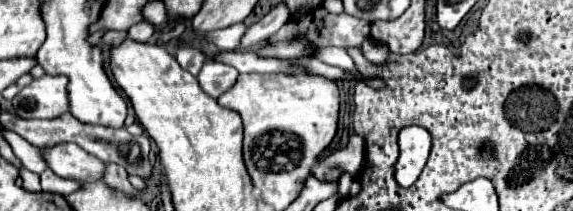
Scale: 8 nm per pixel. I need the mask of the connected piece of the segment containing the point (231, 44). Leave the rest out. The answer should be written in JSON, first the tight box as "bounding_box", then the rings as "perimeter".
{"bounding_box":[205,23,245,51],"perimeter":[[[235,23],[229,25],[225,29],[215,29],[215,31],[207,31],[205,33],[205,41],[213,43],[219,51],[231,51],[239,47],[239,39],[245,33],[245,25],[243,23]]]}

